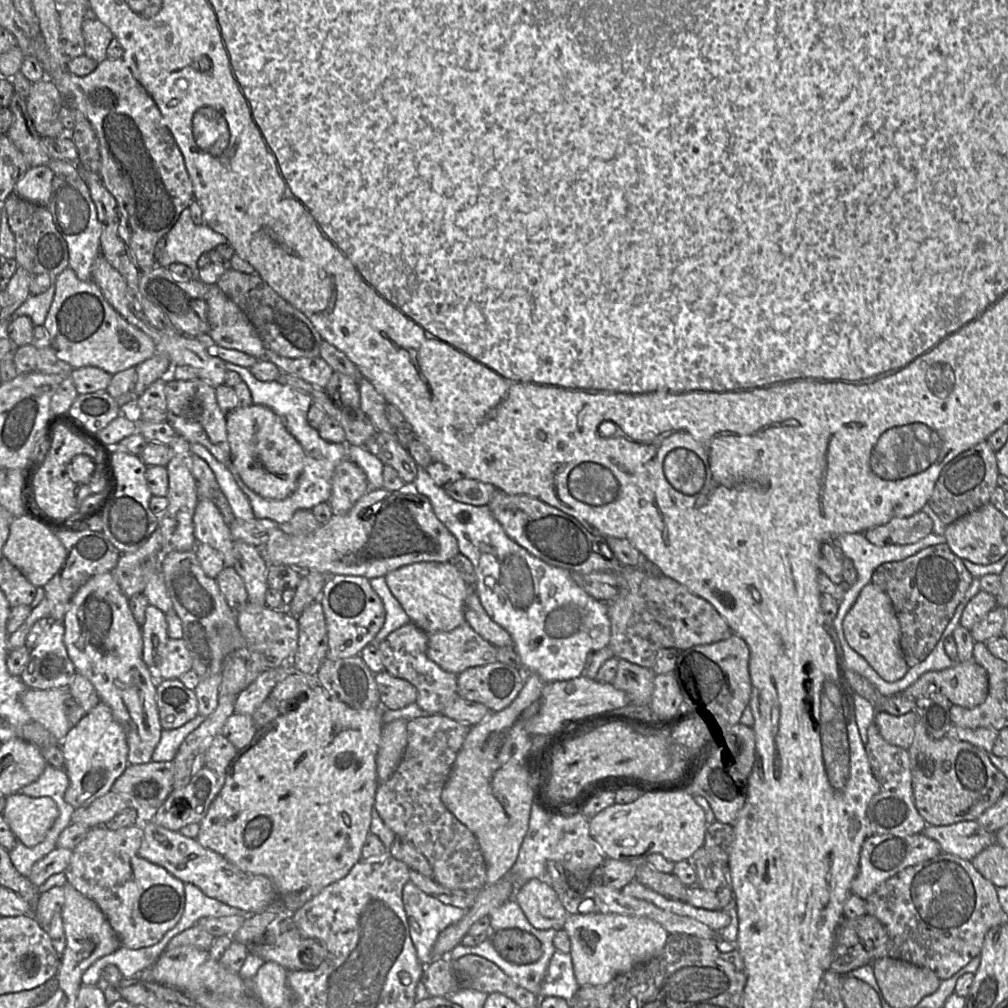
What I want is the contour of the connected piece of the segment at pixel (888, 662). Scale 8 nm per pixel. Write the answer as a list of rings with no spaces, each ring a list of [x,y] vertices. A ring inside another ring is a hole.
[[[875,584],[863,587],[857,600],[843,619],[844,637],[849,646],[861,655],[887,682],[900,680],[908,671],[901,648],[901,628],[890,597]]]

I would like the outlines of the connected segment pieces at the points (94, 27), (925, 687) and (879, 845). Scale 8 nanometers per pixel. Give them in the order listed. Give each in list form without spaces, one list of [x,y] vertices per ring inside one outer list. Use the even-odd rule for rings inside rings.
[[[89,7],[82,23],[82,33],[85,43],[84,54],[97,63],[105,60],[107,58],[107,47],[114,36]]]
[[[974,660],[955,661],[950,668],[924,673],[897,695],[916,700],[930,690],[941,692],[952,705],[974,708],[983,703],[988,695],[988,674]]]
[[[922,833],[913,835],[880,834],[865,838],[857,875],[851,884],[851,893],[867,899],[883,882],[907,867],[928,861],[943,853],[939,843]]]

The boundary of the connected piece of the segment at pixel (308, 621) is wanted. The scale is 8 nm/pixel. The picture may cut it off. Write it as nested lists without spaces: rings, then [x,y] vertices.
[[[319,600],[307,606],[297,618],[298,648],[290,660],[295,671],[316,675],[328,652],[328,634]]]

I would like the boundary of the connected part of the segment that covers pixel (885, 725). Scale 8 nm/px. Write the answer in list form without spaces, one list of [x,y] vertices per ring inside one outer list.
[[[914,710],[900,716],[877,712],[873,722],[886,742],[907,750],[913,741],[917,721],[918,714]]]

